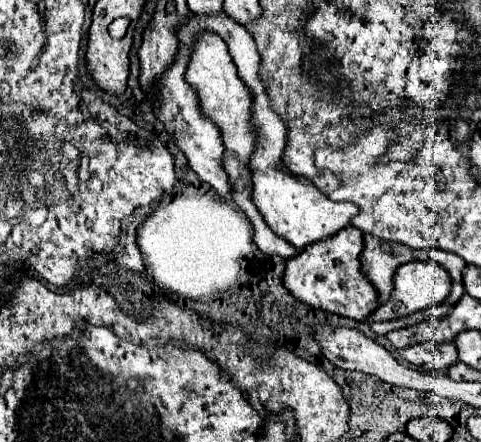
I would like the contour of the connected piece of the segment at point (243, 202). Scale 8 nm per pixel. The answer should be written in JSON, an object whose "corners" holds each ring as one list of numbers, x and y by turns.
{"corners":[[207,32,205,36,201,36,201,40,197,42,197,48,193,50,193,60,189,60,189,68,185,72,185,80,189,80,189,84,193,84,193,88,197,88,197,94,201,96,201,110,223,130,223,144,225,144,225,156,223,156,223,168,229,174,229,182,233,188,233,196,231,200,249,216,253,228,255,228,255,244,257,248,267,254,267,256,281,256,285,260,293,258,299,254,299,250,289,244,287,240,279,238,263,220,261,212,257,210,257,206,251,200,251,192,253,192,253,182,251,182,251,170,249,170,249,160,255,152,257,146,257,132,253,128,253,96,249,92,249,88,243,84,243,80,237,76,237,68,223,44,223,40,219,36,213,36,211,32]]}

